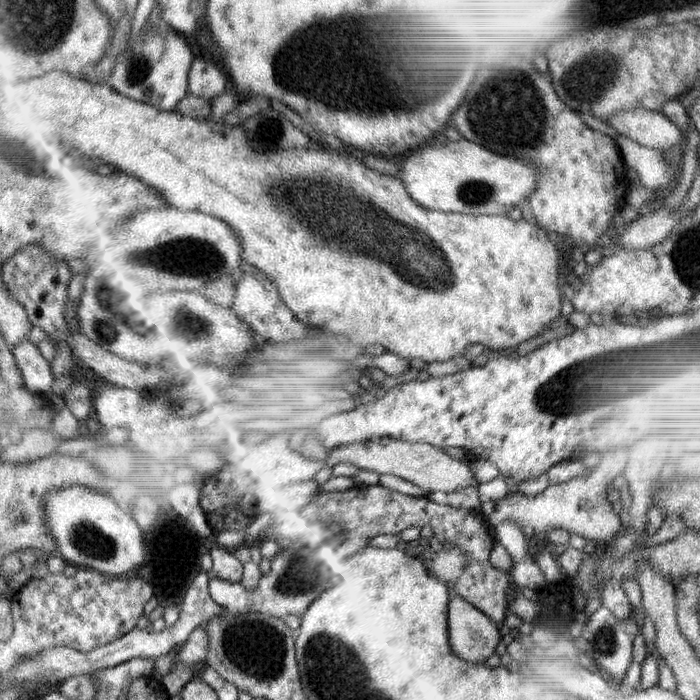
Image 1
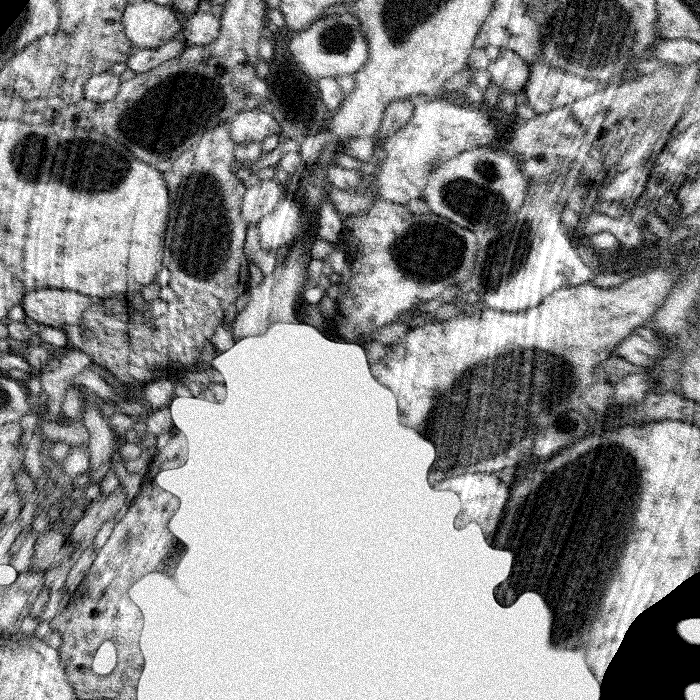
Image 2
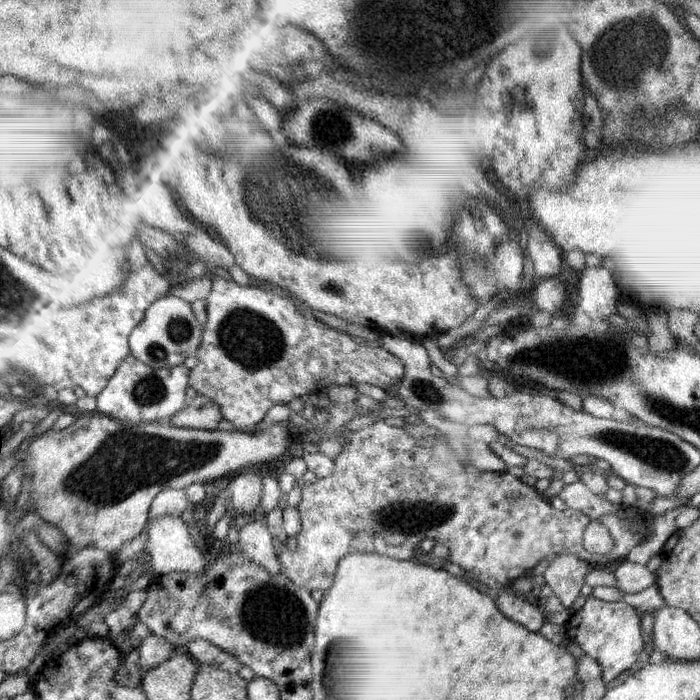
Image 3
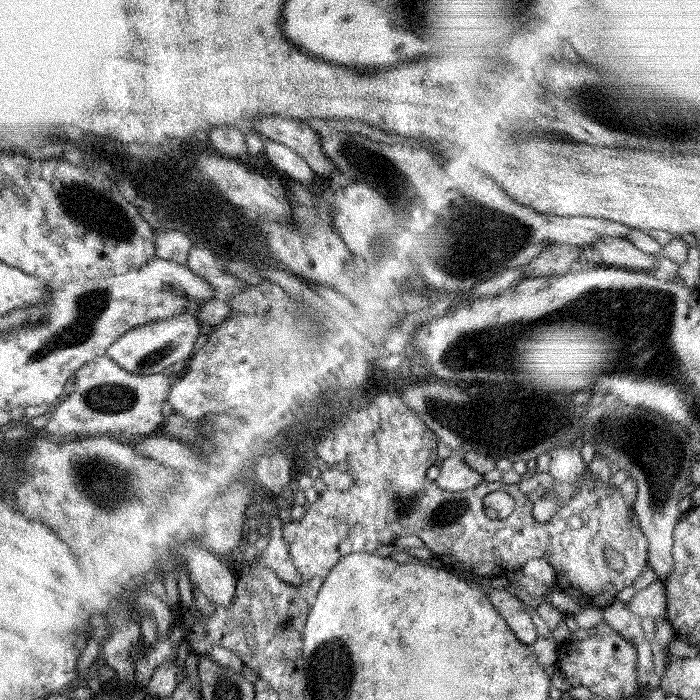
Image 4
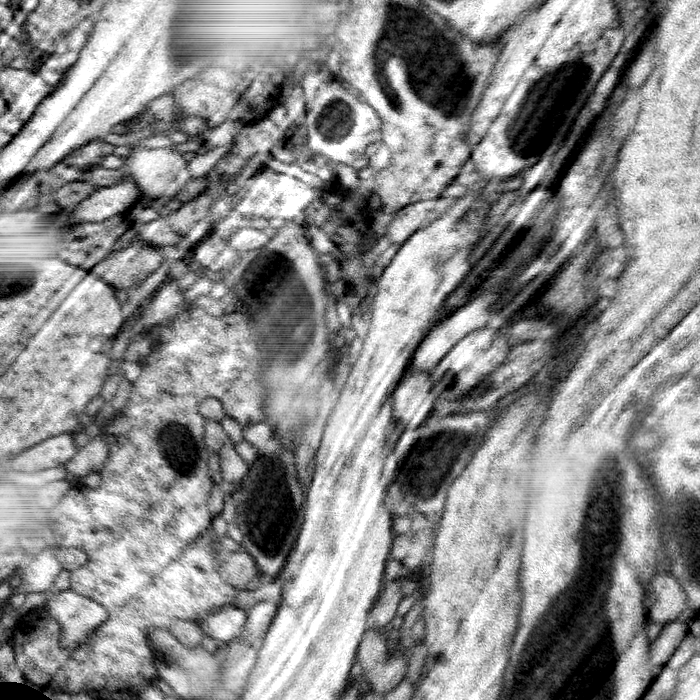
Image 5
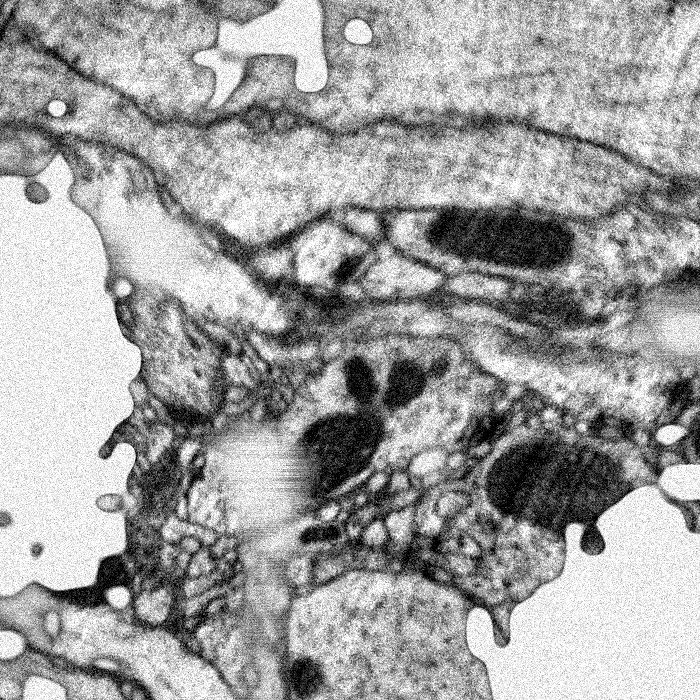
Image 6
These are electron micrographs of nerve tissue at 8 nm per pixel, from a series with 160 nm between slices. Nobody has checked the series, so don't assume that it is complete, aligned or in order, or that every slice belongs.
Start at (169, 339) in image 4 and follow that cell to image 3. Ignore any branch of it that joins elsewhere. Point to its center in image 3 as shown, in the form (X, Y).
(169, 336)

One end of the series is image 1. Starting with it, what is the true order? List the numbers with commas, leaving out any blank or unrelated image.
1, 2, 3, 4, 5, 6

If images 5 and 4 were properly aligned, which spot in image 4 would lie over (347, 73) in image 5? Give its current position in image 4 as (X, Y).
(45, 395)

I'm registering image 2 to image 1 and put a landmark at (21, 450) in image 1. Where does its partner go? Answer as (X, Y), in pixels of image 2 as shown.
(468, 30)

